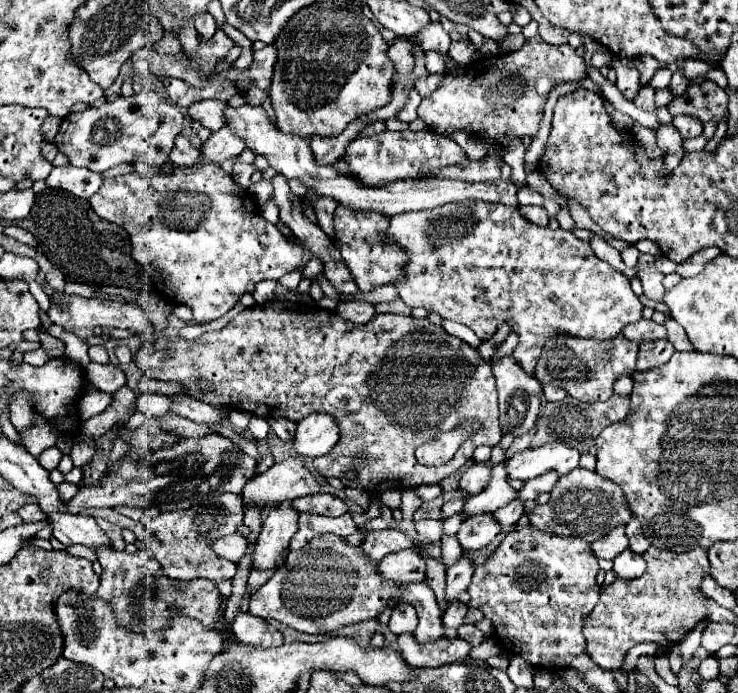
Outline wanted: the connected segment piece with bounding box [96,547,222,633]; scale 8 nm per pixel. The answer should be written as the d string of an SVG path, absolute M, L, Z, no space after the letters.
M96 547L96 557L102 565L102 577L100 577L100 587L96 595L114 603L116 619L124 627L136 633L164 629L168 625L168 607L180 607L184 615L202 621L204 627L216 625L216 615L222 603L222 597L212 581L198 579L178 587L174 585L172 579L162 575L158 561L148 549L126 553L126 551L116 551L114 547Z

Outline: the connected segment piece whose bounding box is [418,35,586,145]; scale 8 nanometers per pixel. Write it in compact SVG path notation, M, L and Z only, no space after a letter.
M540 35L532 37L530 41L526 41L518 51L514 53L506 53L500 55L496 59L484 61L482 72L467 71L462 75L452 75L446 73L444 83L430 95L424 97L420 107L418 107L418 117L430 125L436 133L446 135L452 129L464 129L470 131L474 135L484 135L494 139L500 145L506 145L510 139L514 137L534 137L538 131L538 125L542 121L544 115L544 105L548 99L548 93L566 81L580 81L586 79L586 63L582 57L576 55L576 49L570 45L548 45L544 39L540 39Z

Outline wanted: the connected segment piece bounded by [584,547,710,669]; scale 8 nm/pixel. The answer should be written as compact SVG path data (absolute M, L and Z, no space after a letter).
M650 547L644 551L644 561L648 563L646 571L638 579L616 579L610 585L602 585L600 603L584 617L584 637L588 655L602 669L618 669L630 647L644 641L658 643L664 651L672 647L672 641L666 639L666 631L680 627L690 631L698 621L706 617L702 605L700 583L704 575L710 573L708 553L702 547L696 547L686 553L672 553L670 549Z

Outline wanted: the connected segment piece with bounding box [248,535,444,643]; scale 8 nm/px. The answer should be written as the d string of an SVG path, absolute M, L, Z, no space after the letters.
M320 535L314 537L304 549L300 549L300 561L332 561L332 573L326 577L318 571L318 565L308 567L286 567L282 565L276 573L250 595L250 613L260 615L262 619L276 619L296 631L304 633L334 633L344 625L360 623L366 619L380 617L390 603L412 603L418 611L420 623L413 632L418 643L436 641L444 637L440 607L436 603L434 591L428 583L392 583L378 573L360 545L348 545L338 535Z

